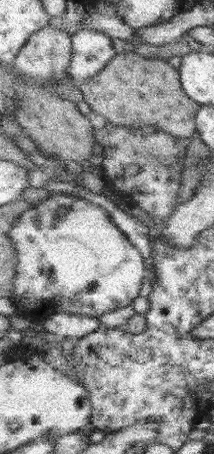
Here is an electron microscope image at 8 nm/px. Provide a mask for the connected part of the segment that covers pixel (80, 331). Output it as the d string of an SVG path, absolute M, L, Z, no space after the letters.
M74 313L52 315L42 324L42 328L60 338L81 339L98 331L103 321L100 318Z

